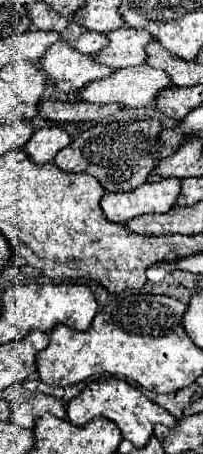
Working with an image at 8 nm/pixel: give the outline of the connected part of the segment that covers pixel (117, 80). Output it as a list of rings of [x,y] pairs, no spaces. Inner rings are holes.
[[[143,64],[117,70],[109,78],[91,82],[81,92],[81,98],[97,104],[119,102],[123,106],[141,108],[153,104],[157,94],[167,88],[171,88],[171,78],[163,70]]]

